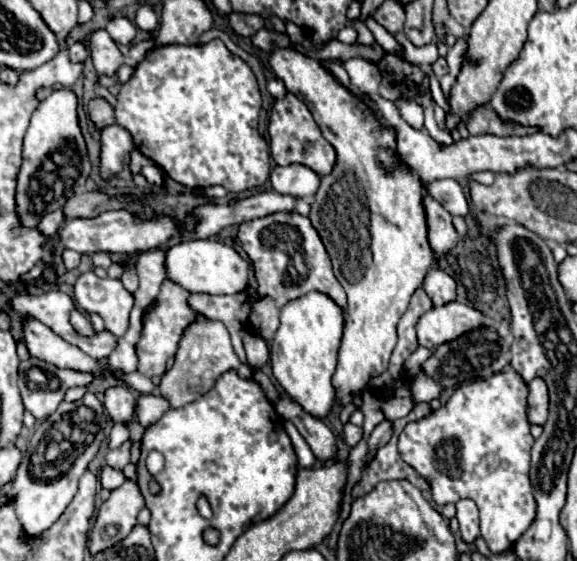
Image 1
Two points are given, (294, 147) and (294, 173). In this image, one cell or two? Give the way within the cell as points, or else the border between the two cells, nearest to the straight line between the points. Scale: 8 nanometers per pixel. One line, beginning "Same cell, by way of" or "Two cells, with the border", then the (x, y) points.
Two cells, with the border (277, 165), (289, 166), (289, 164), (302, 164), (303, 166), (307, 166), (307, 168), (311, 168)

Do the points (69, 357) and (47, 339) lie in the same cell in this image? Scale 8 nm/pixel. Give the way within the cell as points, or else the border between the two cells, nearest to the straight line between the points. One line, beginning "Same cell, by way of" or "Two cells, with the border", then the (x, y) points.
Same cell, by way of (58, 349)

